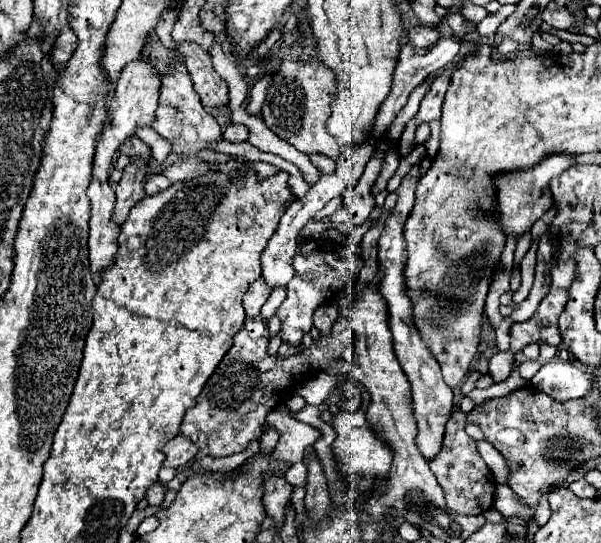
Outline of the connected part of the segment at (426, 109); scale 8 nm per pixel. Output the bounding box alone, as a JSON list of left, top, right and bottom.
[414,61,460,123]

